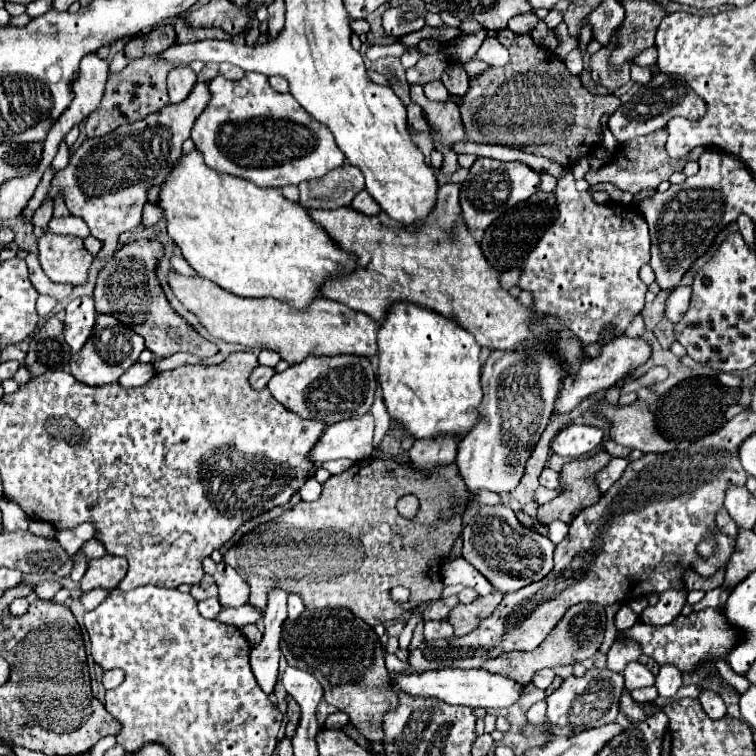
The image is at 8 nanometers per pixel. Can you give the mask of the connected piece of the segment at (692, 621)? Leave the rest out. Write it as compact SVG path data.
M712 608L692 612L690 616L678 616L674 622L666 626L650 626L636 622L630 630L622 634L636 638L642 646L642 652L654 658L658 664L674 664L682 672L694 670L698 668L698 664L704 664L706 660L724 658L736 646L736 628L732 628L724 620L722 610L712 610Z

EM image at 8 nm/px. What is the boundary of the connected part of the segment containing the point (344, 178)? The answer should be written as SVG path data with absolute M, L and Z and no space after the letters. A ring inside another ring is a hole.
M344 162L320 180L306 180L300 186L300 204L304 208L340 208L350 206L354 196L364 190L360 168Z

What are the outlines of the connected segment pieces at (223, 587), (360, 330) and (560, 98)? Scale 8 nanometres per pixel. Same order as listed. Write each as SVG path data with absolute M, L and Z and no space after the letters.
M206 558L202 566L204 572L210 572L218 584L218 598L222 608L240 608L248 602L248 584L238 576L238 572L232 566L224 562L214 564L212 558Z
M170 270L166 274L166 280L174 296L200 320L200 324L214 338L244 344L248 348L272 348L280 352L282 360L290 364L298 364L308 356L372 356L378 350L378 322L368 318L364 312L356 312L340 302L326 300L322 296L316 296L306 310L294 310L274 298L240 298L198 274L182 276Z
M510 34L506 42L510 62L502 68L488 68L478 80L472 80L462 100L460 114L468 140L518 148L572 166L582 154L594 150L602 134L600 120L616 112L622 104L620 98L592 94L580 76L572 76L554 52L538 48L528 34Z

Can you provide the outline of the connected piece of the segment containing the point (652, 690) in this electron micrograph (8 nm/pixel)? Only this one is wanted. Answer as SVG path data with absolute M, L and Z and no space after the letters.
M646 686L646 688L632 690L630 694L632 694L632 698L634 698L636 702L652 702L652 700L658 696L658 690L656 690L656 686Z

